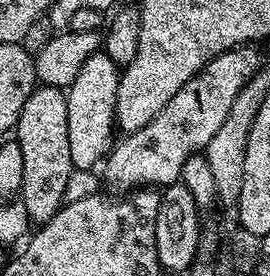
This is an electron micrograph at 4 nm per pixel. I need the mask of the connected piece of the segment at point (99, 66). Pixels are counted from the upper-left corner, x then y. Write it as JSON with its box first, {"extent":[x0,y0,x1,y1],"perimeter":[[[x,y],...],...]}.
{"extent":[66,50,121,169],"perimeter":[[[100,50],[85,58],[85,64],[78,71],[77,78],[73,78],[70,88],[66,89],[69,106],[69,154],[76,169],[94,169],[108,155],[107,120],[109,124],[109,118],[115,114],[120,75],[121,70],[115,65],[113,58]]]}

